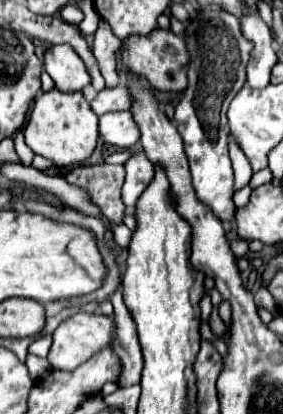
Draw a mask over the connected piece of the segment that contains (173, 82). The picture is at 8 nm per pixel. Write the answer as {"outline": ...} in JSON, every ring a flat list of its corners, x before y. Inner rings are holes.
{"outline":[[156,29,148,37,128,37,124,41,122,49,122,59,124,65,128,67,130,73,148,79,150,87,156,91,184,91,188,85,186,69,188,69,188,49,184,45,184,39,174,35,172,31]]}

